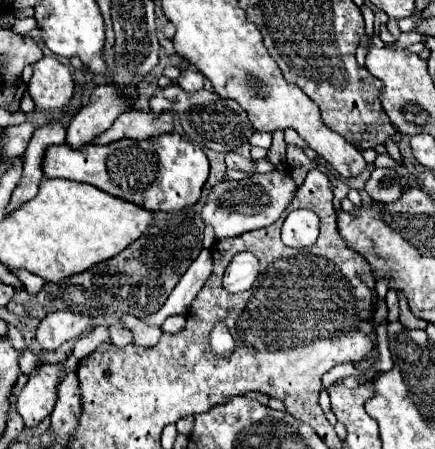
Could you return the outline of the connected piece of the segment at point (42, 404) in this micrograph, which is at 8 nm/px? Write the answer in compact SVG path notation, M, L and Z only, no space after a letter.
M68 355L70 361L60 361L54 365L40 365L28 379L28 383L22 387L18 397L18 413L24 419L26 427L36 427L40 421L44 421L58 399L58 385L68 375L68 371L78 369L78 359L74 355Z

